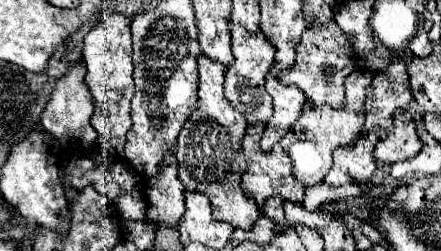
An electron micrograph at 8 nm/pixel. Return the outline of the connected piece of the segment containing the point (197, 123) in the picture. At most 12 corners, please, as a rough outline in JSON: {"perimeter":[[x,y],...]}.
{"perimeter":[[198,62],[198,110],[176,144],[178,178],[212,216],[250,230],[240,188],[248,128],[224,98],[224,66]]}

